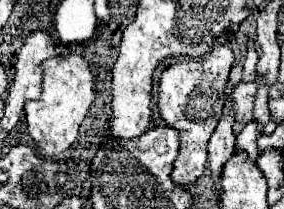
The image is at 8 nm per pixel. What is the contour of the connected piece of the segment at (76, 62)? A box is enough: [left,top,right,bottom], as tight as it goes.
[25,54,97,156]

